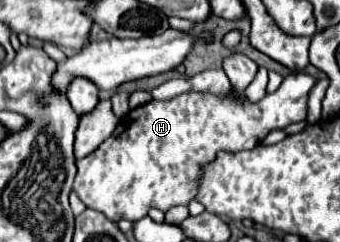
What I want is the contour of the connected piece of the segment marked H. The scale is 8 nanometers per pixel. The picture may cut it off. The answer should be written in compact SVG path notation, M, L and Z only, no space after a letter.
M291 72L289 76L285 76L281 86L273 94L265 94L265 98L255 104L243 98L233 100L233 98L213 96L207 92L205 94L185 92L167 102L151 100L149 104L139 106L137 110L125 114L119 120L115 132L95 152L77 160L77 176L73 182L73 190L87 208L105 214L111 222L117 222L121 218L135 222L139 218L145 218L149 208L159 208L165 212L171 206L189 204L195 198L195 182L199 178L199 168L205 162L211 162L217 150L229 150L229 152L251 150L271 130L285 128L287 124L305 120L307 98L315 84L317 80L307 72Z

